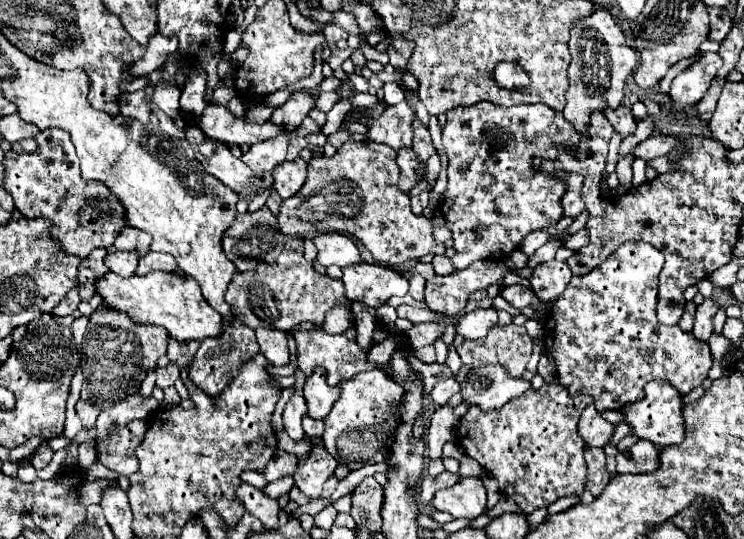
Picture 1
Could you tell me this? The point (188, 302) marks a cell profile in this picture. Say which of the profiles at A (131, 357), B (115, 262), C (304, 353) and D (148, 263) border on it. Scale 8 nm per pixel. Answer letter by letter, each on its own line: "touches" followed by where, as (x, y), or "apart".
A: touches (137, 322)
B: touches (122, 276)
C: apart
D: touches (155, 270)

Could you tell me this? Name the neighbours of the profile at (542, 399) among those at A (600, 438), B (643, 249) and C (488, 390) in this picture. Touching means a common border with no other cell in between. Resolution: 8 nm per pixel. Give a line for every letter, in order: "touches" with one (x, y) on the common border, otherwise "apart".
A: touches (578, 423)
B: touches (577, 392)
C: touches (502, 405)

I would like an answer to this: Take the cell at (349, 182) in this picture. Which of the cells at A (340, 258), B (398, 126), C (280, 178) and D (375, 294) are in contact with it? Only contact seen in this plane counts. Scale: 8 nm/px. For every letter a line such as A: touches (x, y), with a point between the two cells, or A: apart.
A: touches (329, 231)
B: touches (382, 143)
C: touches (301, 186)
D: touches (385, 265)

